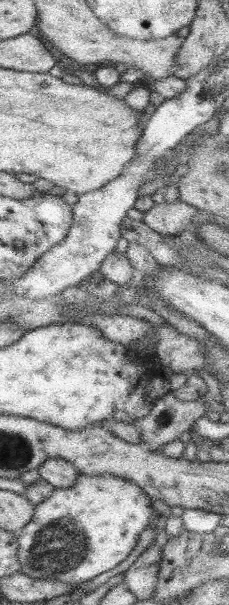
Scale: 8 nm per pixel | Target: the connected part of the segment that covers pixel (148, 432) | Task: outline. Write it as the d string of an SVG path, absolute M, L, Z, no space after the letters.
M172 391L159 397L152 403L146 417L136 419L142 445L155 451L179 439L182 433L191 431L195 421L209 411L206 403L208 398L202 396L194 401L182 401Z

